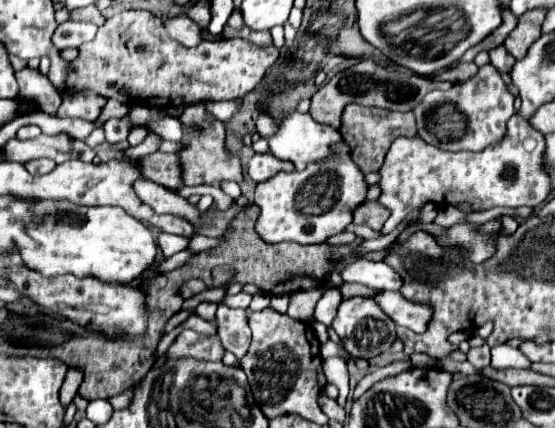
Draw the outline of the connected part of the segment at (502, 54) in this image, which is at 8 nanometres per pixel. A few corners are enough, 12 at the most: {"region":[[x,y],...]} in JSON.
{"region":[[504,46],[490,52],[490,64],[498,74],[508,74],[516,62]]}

